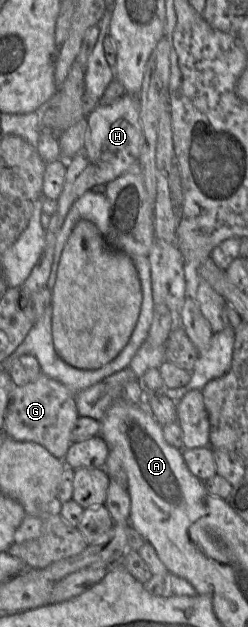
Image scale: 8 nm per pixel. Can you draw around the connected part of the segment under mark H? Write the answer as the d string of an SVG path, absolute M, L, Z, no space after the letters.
M126 93L110 105L98 104L87 115L88 128L84 145L80 151L67 161L67 173L62 193L57 200L57 210L50 216L50 225L45 233L43 253L31 271L28 279L20 286L21 290L33 301L34 295L47 287L50 276L57 236L65 218L74 204L93 187L119 178L132 165L139 164L142 145L142 126L140 121L140 101L138 95Z

